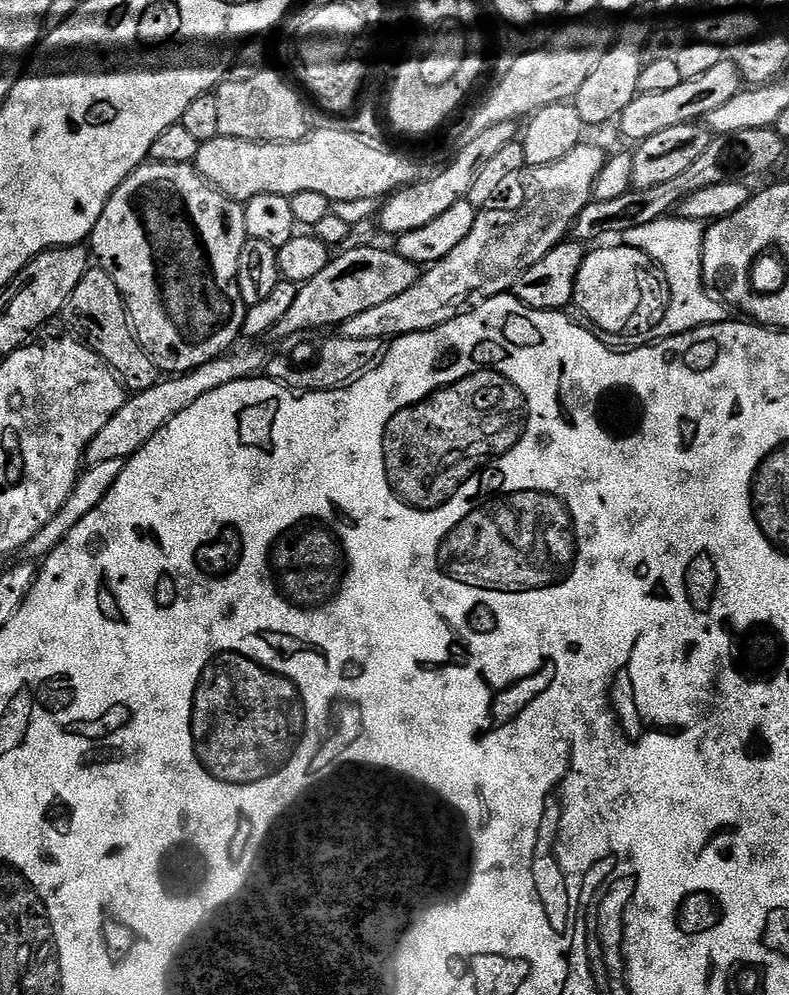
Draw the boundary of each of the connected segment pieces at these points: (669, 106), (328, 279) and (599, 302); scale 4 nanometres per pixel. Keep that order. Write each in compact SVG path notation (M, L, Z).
M725 58L713 66L707 74L698 78L683 80L678 86L665 90L663 94L638 94L626 110L622 110L618 127L626 139L639 142L646 138L654 138L654 134L662 134L662 130L670 130L674 126L682 126L693 122L703 121L710 110L718 110L718 106L726 106L734 94L742 91L740 71L735 59Z
M380 247L341 251L333 255L322 274L297 287L294 303L290 305L290 310L286 310L285 316L278 318L278 322L272 327L271 339L287 342L291 336L303 337L304 332L312 332L315 328L335 329L346 322L346 318L355 318L357 314L363 314L390 298L398 298L398 294L406 294L406 290L410 290L410 286L420 280L421 265L402 258L395 250L387 252Z
M596 246L596 248L587 253L582 262L582 270L578 270L578 278L574 282L574 294L572 295L572 304L580 307L580 312L585 316L583 319L587 321L593 329L605 332L606 334L614 334L615 336L642 336L647 337L648 332L652 329L654 321L661 315L661 312L667 308L669 304L669 283L662 276L659 267L652 261L645 252L633 248L631 246L619 246L620 248L600 248L604 246Z

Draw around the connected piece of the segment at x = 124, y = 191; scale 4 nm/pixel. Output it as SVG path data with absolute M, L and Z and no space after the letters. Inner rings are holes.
M145 162L133 170L130 178L126 178L126 182L122 182L122 186L118 186L118 190L114 190L110 202L106 202L106 210L102 210L102 218L98 218L98 226L94 226L90 237L90 252L95 263L102 270L106 270L106 274L110 274L110 278L114 278L114 286L118 286L118 290L122 294L132 330L144 348L144 352L152 359L154 366L160 369L161 373L192 372L198 366L225 355L233 347L231 344L236 339L241 339L246 306L242 302L242 294L238 290L238 257L242 255L242 246L248 239L244 204L238 200L231 200L226 194L218 191L213 184L207 184L192 164Z

